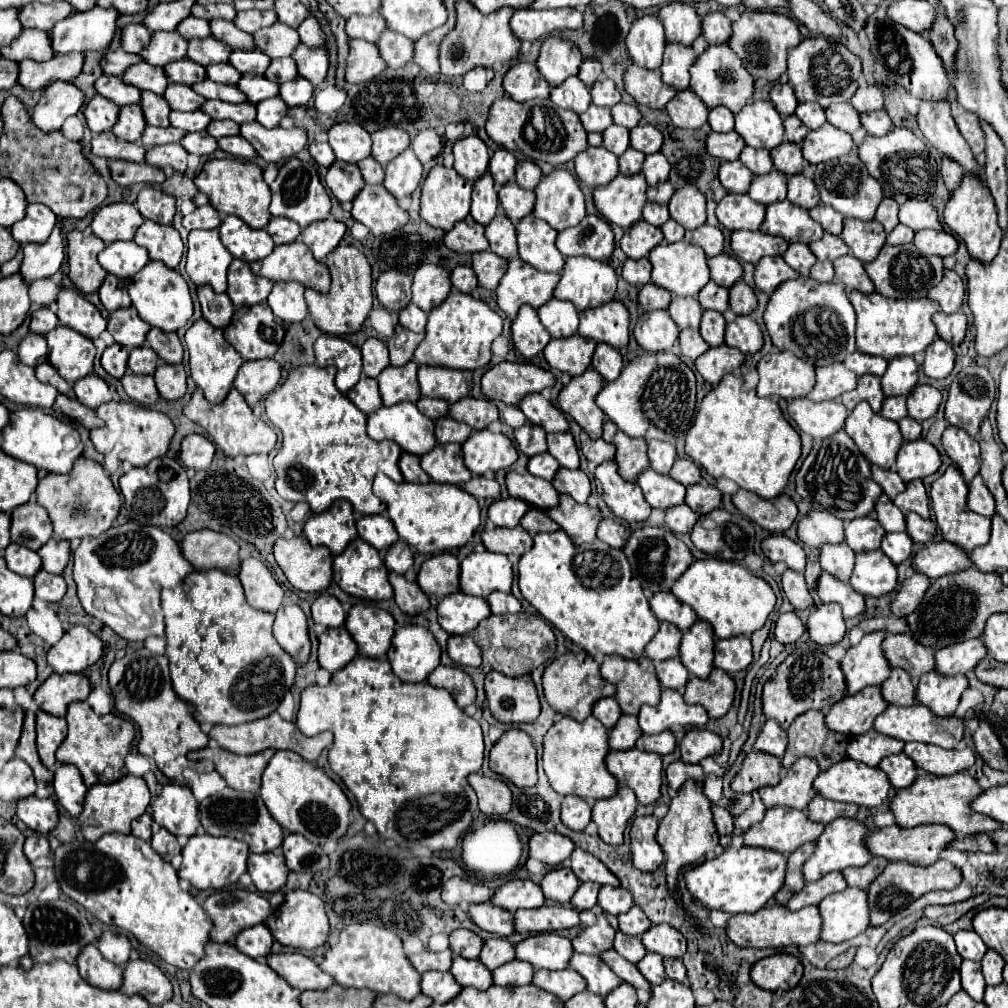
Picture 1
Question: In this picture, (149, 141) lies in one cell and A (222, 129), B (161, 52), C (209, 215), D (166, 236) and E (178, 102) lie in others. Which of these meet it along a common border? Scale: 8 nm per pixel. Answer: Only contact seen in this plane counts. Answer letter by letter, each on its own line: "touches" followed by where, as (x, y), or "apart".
A: apart
B: apart
C: apart
D: apart
E: apart

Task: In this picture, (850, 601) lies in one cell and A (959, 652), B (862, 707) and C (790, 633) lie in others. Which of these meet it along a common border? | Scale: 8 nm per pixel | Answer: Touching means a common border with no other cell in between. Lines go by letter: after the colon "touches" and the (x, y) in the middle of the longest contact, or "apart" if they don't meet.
A: apart
B: apart
C: apart

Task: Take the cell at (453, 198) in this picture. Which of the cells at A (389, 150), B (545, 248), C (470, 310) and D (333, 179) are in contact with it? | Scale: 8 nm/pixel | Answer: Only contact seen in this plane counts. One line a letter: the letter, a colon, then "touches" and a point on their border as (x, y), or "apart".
A: apart
B: apart
C: apart
D: apart

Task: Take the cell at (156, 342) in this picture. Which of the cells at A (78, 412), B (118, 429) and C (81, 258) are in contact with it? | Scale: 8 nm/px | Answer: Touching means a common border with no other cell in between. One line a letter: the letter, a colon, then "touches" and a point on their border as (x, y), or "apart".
A: apart
B: apart
C: apart

